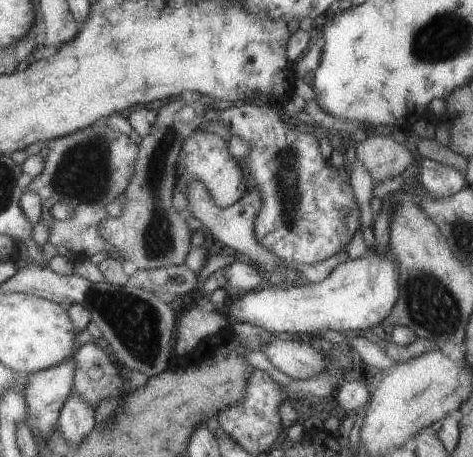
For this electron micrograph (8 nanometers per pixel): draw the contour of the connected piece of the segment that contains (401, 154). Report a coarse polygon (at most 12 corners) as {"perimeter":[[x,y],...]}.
{"perimeter":[[369,134],[356,158],[375,184],[415,161],[393,138]]}

